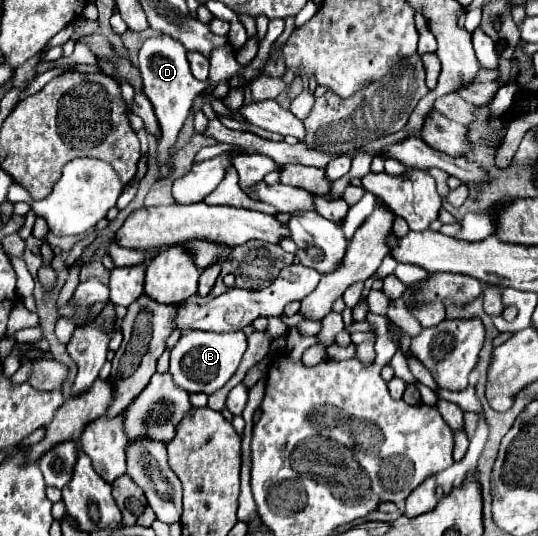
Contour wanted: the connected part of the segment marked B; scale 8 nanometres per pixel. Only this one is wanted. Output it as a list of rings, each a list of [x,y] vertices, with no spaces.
[[[191,330],[191,332],[183,334],[179,338],[179,342],[175,344],[175,348],[171,350],[169,374],[189,394],[193,394],[193,392],[213,394],[215,390],[223,388],[225,382],[235,374],[245,350],[247,350],[247,338],[241,330],[221,332],[221,334]]]

